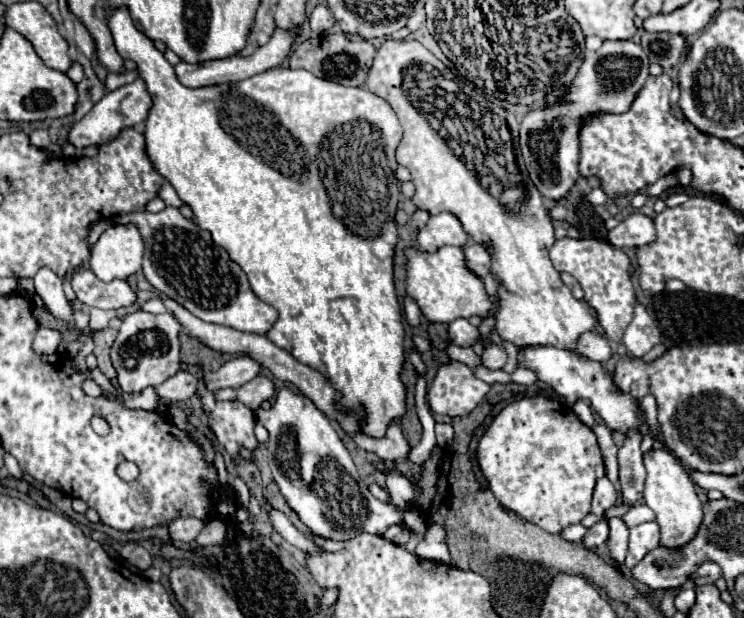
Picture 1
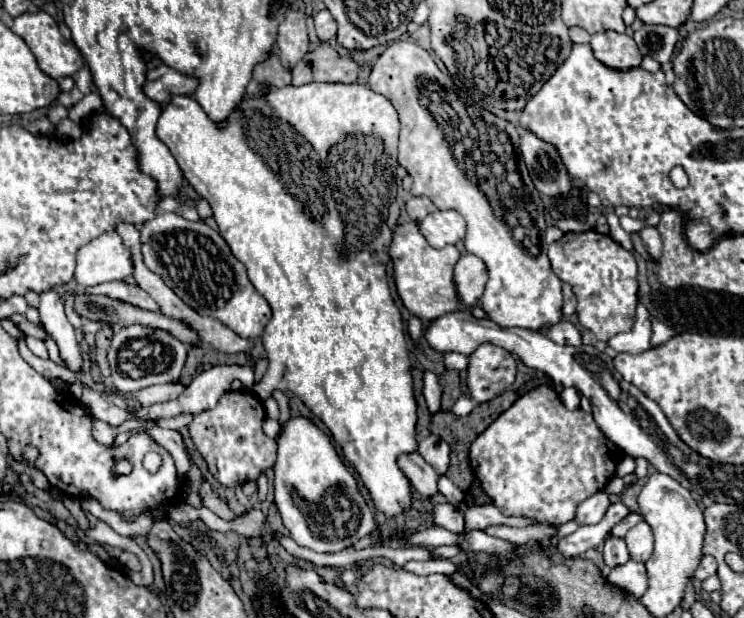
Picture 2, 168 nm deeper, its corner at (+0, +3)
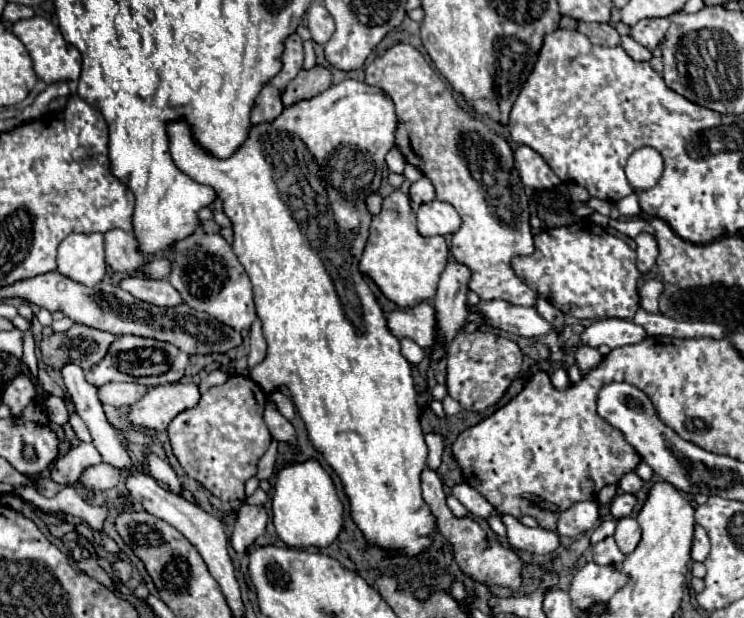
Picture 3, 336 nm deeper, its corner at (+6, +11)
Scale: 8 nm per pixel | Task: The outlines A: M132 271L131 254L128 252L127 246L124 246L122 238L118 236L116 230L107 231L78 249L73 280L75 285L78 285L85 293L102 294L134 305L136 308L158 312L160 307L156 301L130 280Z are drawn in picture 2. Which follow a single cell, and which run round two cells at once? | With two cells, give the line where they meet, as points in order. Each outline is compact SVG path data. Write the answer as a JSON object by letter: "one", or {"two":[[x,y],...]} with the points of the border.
{"A":{"two":[[129,280],[109,280],[81,289]]}}

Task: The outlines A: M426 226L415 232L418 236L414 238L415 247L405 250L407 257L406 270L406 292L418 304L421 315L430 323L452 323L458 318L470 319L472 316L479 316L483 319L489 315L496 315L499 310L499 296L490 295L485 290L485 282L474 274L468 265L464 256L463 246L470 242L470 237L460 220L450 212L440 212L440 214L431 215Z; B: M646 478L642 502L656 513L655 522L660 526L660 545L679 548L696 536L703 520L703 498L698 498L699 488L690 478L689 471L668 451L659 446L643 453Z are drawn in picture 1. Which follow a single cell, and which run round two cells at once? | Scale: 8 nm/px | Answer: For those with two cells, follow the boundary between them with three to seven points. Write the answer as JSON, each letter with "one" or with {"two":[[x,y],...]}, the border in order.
{"A":{"two":[[415,247],[421,251],[429,252],[436,251],[443,245],[462,247]]},"B":"one"}

